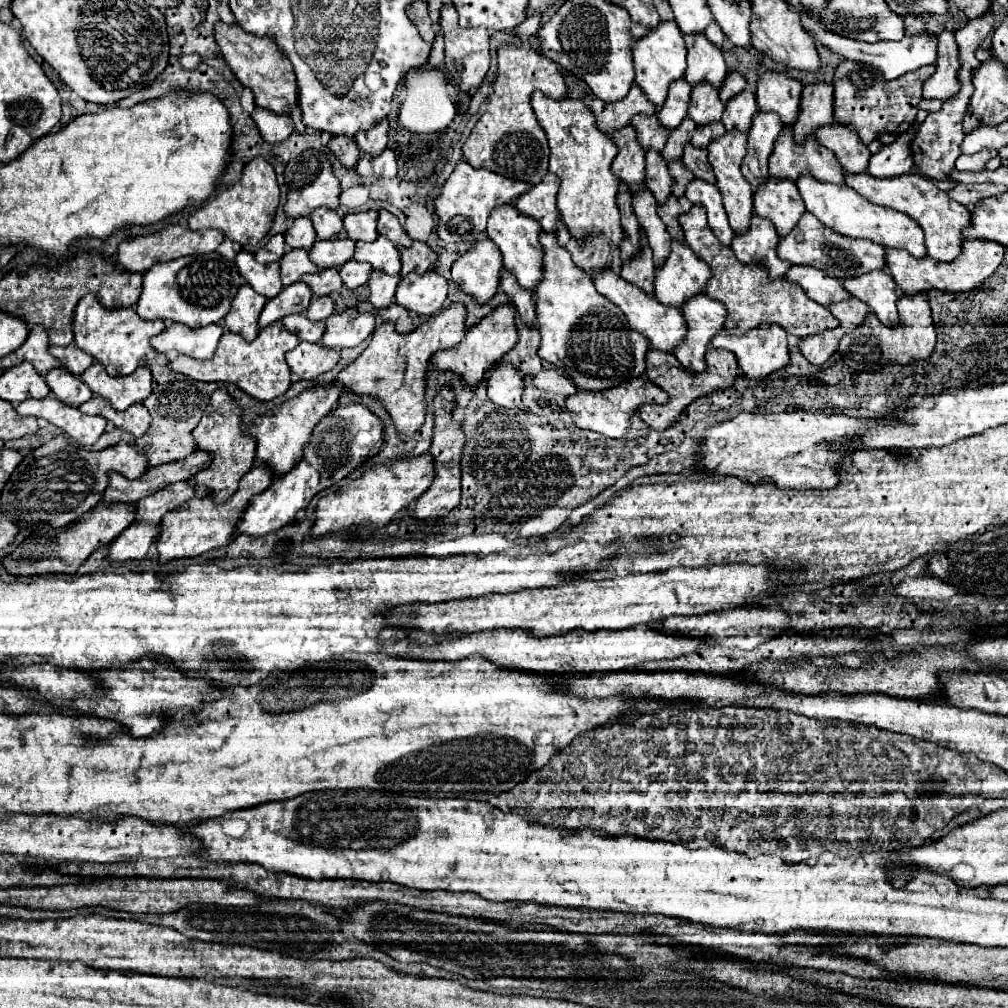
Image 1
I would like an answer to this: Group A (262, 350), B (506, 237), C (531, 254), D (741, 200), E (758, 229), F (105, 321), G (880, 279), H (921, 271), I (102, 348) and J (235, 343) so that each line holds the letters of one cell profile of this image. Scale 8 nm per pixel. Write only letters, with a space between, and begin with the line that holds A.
A J
B C
D
E
F I
G
H

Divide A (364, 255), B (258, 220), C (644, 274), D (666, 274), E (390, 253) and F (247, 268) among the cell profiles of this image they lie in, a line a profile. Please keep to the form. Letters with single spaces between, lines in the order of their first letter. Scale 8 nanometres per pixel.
A E
B
C
D
F

